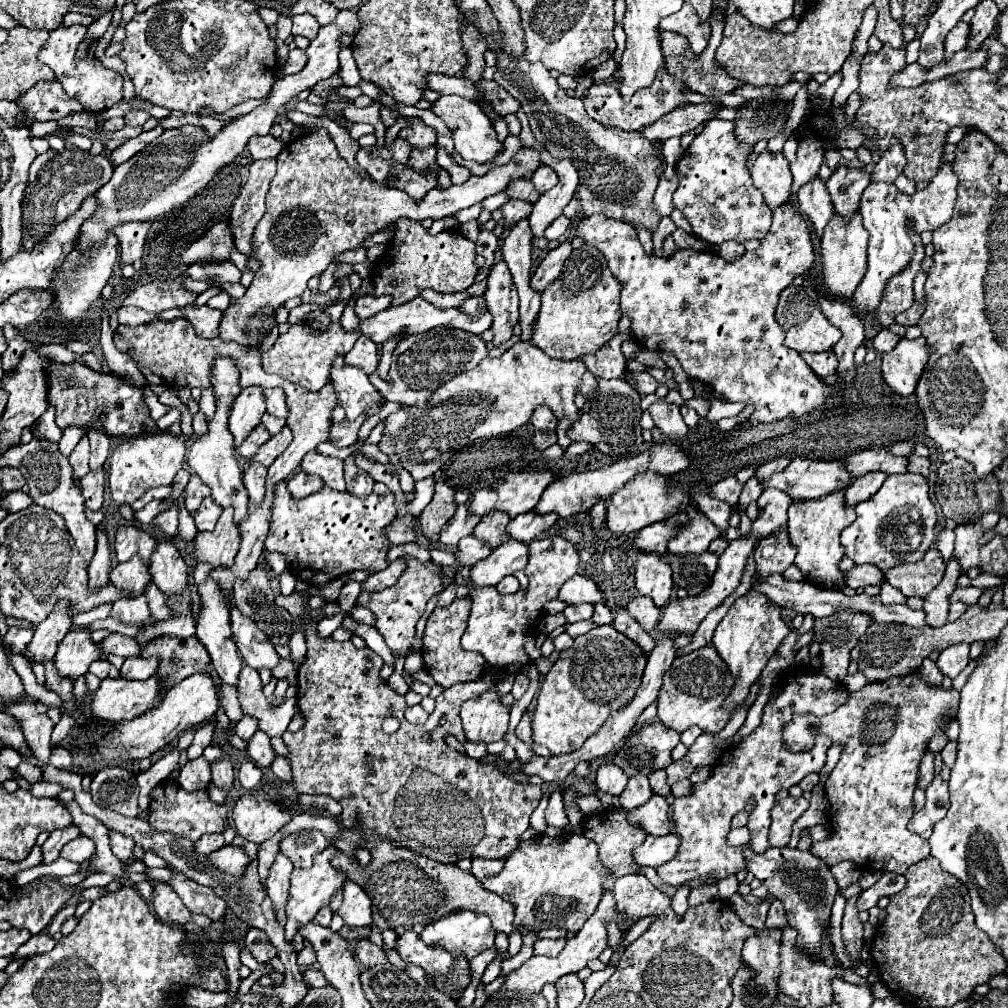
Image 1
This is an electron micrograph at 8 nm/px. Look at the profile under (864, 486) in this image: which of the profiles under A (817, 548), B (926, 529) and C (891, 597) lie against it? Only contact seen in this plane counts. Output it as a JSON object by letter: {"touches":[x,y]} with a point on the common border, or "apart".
{"A":{"touches":[844,501]},"B":{"touches":[873,494]},"C":"apart"}

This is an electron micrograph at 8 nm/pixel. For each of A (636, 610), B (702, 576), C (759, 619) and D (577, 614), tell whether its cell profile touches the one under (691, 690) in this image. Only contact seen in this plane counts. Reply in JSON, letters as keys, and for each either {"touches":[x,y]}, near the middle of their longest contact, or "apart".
{"A":"apart","B":"apart","C":{"touches":[728,674]},"D":"apart"}

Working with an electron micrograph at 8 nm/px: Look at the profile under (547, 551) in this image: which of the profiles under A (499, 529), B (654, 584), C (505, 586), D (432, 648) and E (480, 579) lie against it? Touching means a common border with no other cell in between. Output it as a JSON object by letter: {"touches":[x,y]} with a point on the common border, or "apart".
{"A":"apart","B":"apart","C":{"touches":[505,593]},"D":{"touches":[464,631]},"E":{"touches":[480,587]}}

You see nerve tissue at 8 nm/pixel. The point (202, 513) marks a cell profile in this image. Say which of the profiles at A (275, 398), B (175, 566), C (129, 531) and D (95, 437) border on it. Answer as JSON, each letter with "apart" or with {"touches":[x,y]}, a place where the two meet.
{"A":"apart","B":"apart","C":"apart","D":"apart"}

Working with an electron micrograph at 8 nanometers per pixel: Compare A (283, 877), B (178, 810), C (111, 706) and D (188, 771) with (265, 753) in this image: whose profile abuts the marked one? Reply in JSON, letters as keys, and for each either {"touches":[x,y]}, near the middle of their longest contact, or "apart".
{"A":"apart","B":"apart","C":"apart","D":"apart"}

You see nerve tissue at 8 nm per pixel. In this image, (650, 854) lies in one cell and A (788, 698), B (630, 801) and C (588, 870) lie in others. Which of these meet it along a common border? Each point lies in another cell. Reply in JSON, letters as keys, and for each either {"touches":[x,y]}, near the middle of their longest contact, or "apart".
{"A":{"touches":[678,849]},"B":"apart","C":"apart"}

